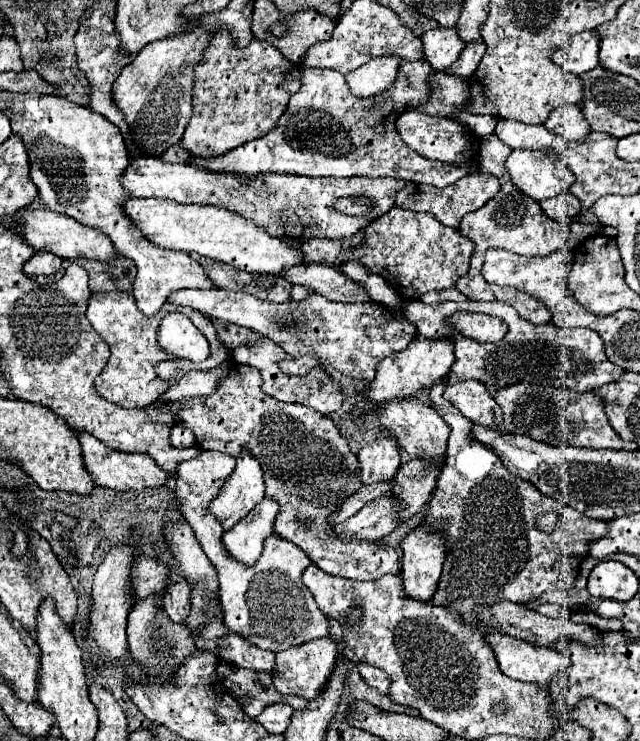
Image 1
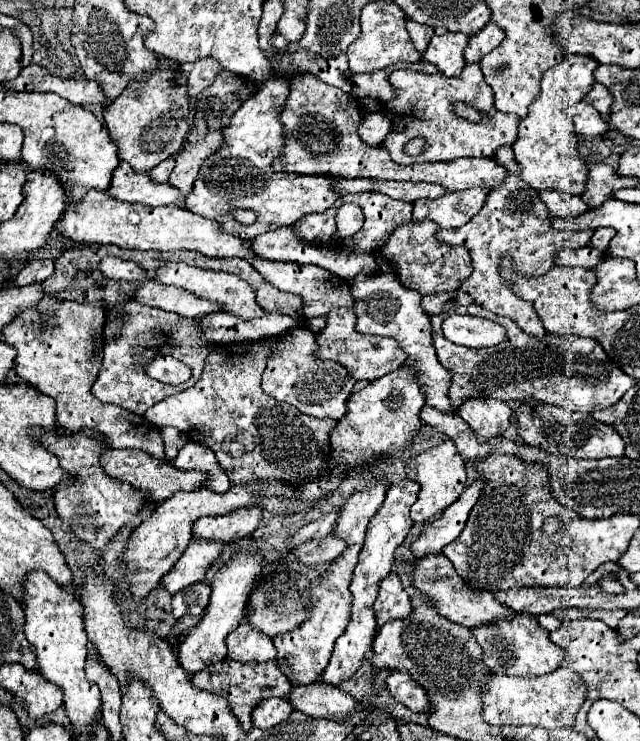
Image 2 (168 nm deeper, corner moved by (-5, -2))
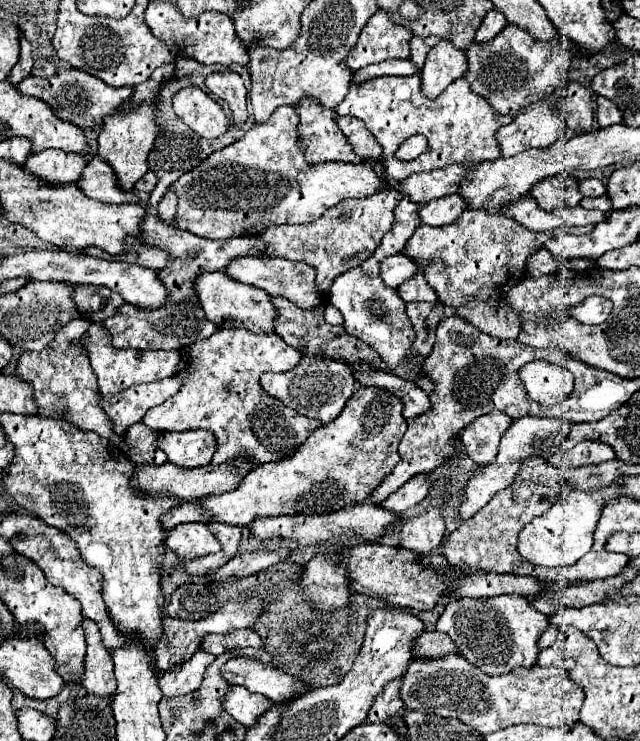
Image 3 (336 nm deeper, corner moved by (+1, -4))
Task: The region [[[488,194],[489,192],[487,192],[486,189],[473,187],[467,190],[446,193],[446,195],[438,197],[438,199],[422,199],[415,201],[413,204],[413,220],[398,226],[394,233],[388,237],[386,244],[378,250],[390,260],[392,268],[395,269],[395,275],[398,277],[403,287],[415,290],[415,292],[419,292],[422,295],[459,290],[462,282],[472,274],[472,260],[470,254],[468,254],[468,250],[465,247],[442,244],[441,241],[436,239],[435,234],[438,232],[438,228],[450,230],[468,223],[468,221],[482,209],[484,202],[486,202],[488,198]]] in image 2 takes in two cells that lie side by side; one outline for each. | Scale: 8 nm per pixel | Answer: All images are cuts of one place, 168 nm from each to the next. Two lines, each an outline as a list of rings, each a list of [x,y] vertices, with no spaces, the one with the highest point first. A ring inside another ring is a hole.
[[[473,187],[446,193],[438,199],[422,199],[413,204],[413,221],[430,220],[439,229],[456,229],[468,223],[488,198],[486,189]]]
[[[430,220],[410,221],[395,229],[386,244],[379,248],[395,269],[395,275],[403,287],[422,295],[432,295],[459,290],[462,282],[472,274],[472,260],[462,246],[442,244],[436,239],[438,225]]]

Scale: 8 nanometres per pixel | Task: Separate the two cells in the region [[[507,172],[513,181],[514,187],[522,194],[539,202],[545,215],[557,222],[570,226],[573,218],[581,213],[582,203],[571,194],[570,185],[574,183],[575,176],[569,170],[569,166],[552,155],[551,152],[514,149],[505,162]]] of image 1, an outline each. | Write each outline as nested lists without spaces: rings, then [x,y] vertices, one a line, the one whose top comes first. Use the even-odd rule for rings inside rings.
[[[514,149],[505,162],[514,187],[537,202],[570,190],[575,176],[551,152]]]
[[[571,190],[563,191],[556,197],[540,201],[539,206],[541,206],[545,215],[566,225],[566,227],[570,226],[573,218],[576,218],[582,209],[582,203],[571,194]]]

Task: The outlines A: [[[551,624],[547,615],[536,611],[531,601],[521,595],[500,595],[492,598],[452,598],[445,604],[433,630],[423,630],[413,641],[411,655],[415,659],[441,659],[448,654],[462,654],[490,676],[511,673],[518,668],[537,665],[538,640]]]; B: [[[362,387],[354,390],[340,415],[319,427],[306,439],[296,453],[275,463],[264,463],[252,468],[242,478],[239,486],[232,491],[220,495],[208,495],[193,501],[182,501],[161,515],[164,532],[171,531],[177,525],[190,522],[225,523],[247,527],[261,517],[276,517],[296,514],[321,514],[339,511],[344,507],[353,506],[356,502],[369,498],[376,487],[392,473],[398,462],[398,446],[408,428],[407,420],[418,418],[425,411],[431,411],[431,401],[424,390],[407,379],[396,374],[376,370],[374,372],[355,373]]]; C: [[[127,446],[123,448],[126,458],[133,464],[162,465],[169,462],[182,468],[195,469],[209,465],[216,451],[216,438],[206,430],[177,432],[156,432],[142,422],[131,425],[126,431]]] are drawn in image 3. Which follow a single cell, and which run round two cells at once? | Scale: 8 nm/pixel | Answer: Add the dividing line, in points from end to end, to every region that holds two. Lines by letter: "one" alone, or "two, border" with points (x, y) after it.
A: two, border (434, 629), (446, 633), (460, 653)
B: two, border (362, 386), (379, 386), (389, 390), (401, 401), (401, 415), (406, 420)
C: two, border (159, 432), (155, 442), (166, 455), (168, 461)

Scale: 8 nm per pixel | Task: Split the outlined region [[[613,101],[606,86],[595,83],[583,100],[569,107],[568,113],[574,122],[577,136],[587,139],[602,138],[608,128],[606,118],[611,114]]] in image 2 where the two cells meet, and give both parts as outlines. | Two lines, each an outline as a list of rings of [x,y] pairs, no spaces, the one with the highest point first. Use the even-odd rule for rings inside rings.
[[[595,83],[583,100],[593,105],[603,118],[606,119],[607,116],[610,116],[614,98],[611,96],[610,91],[606,89],[606,86],[601,83]]]
[[[584,100],[577,101],[568,108],[568,113],[574,122],[577,136],[593,139],[602,138],[607,131],[606,119],[596,111],[596,108]]]

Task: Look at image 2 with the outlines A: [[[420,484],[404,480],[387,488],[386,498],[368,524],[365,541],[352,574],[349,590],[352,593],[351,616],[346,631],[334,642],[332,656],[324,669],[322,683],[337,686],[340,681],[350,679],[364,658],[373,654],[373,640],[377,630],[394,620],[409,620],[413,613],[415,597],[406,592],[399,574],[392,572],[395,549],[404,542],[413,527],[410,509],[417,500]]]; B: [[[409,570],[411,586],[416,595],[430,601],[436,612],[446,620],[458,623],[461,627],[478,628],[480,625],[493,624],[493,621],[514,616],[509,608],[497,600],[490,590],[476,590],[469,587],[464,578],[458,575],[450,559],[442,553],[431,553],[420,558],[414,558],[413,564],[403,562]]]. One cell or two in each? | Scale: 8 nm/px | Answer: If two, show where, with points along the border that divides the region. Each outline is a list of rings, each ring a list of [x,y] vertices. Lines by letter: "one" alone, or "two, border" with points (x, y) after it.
A: two, border (391, 572), (379, 583), (378, 592), (372, 606), (375, 627), (377, 629)
B: one

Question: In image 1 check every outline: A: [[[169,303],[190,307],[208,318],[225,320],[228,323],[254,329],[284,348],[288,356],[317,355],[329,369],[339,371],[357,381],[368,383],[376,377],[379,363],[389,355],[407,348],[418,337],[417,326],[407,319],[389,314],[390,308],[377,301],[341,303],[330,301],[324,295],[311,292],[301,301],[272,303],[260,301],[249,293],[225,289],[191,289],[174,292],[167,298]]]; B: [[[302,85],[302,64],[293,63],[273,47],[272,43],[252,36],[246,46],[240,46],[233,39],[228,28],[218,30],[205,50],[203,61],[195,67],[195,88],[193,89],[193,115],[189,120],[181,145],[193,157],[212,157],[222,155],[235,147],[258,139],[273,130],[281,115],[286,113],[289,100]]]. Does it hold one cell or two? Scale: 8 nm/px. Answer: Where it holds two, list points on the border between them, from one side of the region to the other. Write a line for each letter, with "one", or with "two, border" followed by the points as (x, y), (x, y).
A: one
B: one

